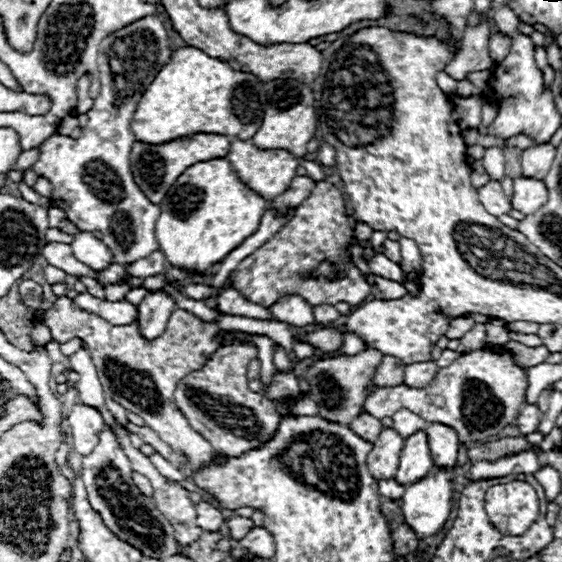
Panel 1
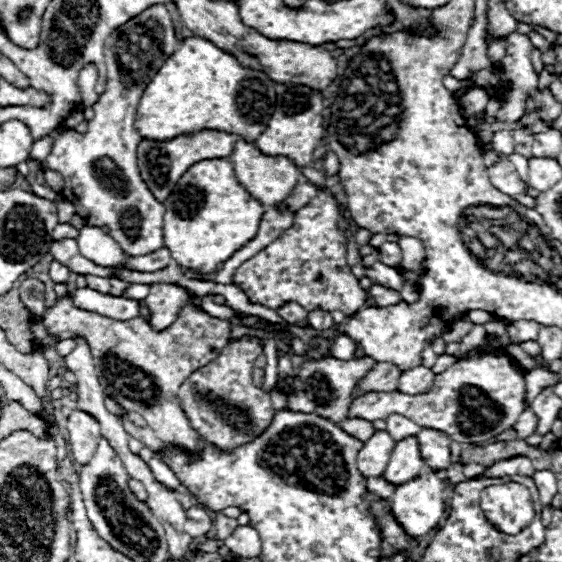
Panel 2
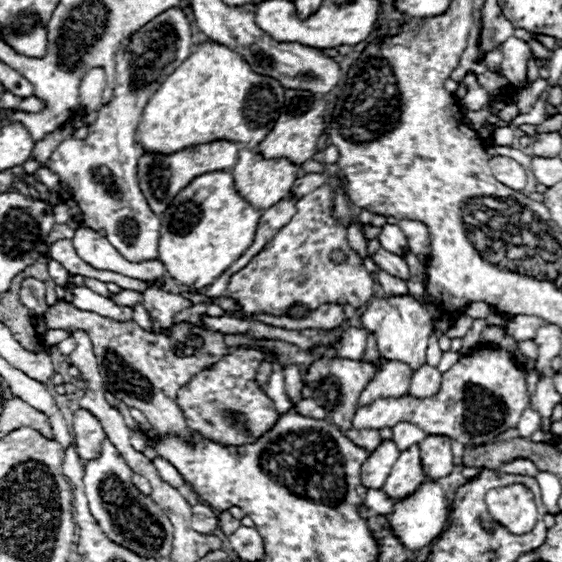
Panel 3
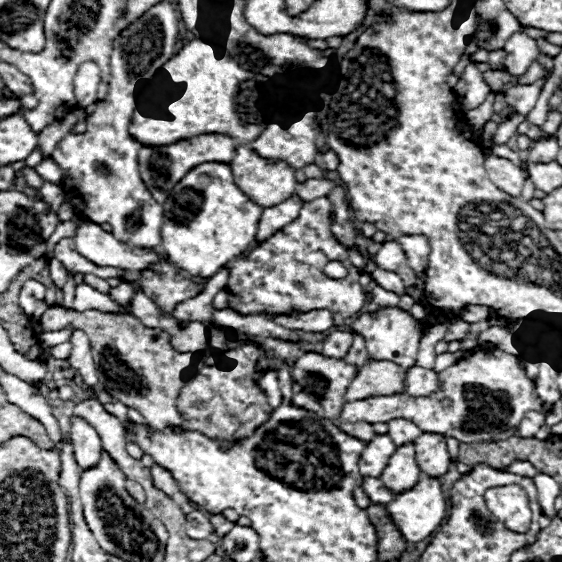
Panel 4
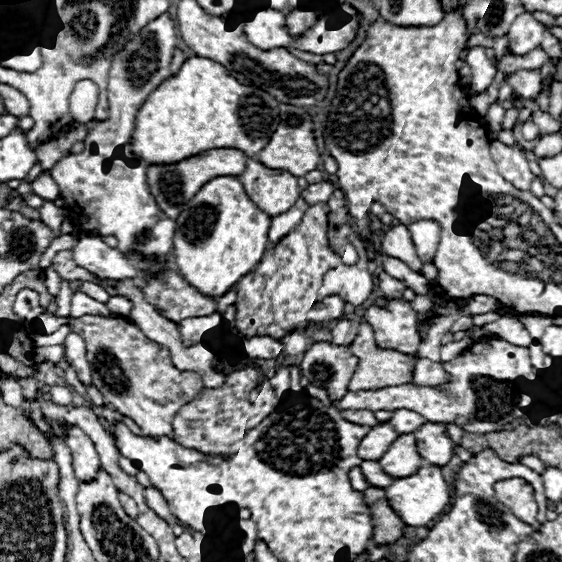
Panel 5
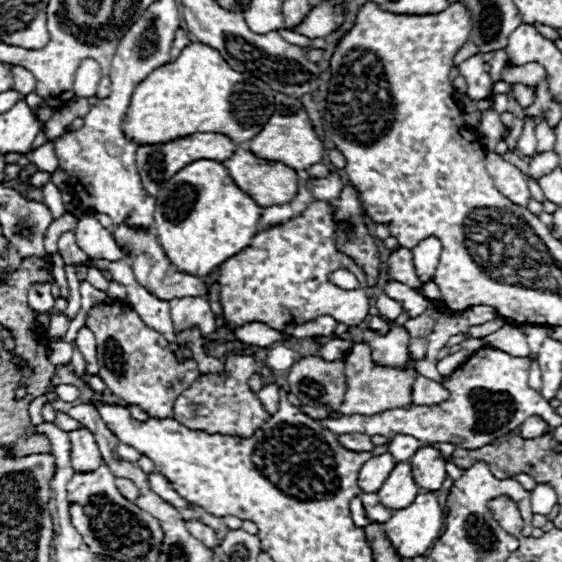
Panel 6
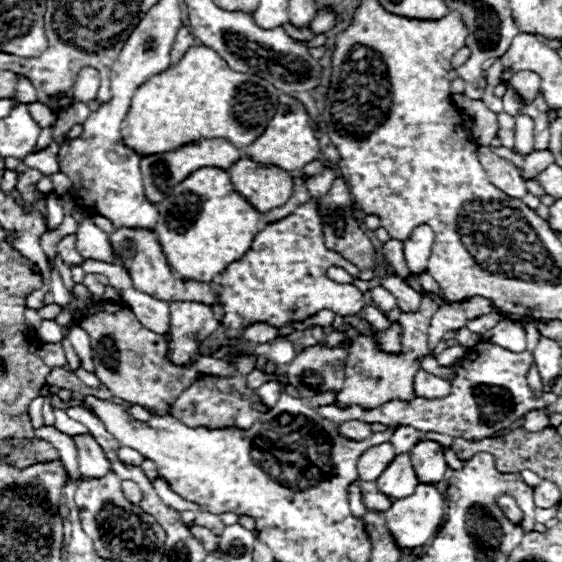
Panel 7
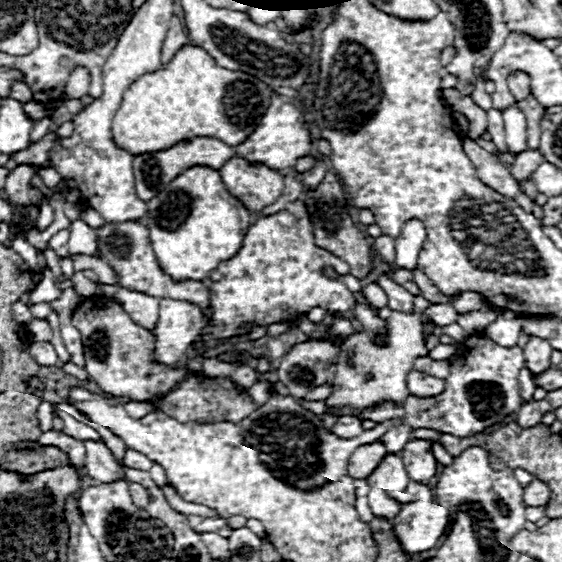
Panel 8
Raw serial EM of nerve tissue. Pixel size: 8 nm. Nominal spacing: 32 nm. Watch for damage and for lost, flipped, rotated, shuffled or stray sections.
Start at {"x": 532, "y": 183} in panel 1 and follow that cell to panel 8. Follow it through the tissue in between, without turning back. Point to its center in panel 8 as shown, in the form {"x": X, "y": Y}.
{"x": 548, "y": 179}

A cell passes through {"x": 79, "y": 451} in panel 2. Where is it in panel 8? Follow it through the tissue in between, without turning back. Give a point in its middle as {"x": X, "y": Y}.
{"x": 101, "y": 464}

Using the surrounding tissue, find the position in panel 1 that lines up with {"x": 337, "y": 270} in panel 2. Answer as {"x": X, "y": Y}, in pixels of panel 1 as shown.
{"x": 342, "y": 262}

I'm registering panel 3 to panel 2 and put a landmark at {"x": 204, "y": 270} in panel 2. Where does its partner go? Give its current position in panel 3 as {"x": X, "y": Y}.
{"x": 199, "y": 282}

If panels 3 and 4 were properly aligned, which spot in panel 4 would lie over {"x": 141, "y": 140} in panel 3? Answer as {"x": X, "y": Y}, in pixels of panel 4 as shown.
{"x": 138, "y": 131}

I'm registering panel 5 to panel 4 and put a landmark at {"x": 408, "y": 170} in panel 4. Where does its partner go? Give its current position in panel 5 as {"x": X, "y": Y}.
{"x": 416, "y": 156}

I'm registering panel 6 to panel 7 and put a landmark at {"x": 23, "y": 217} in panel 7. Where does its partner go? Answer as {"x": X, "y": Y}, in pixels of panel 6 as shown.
{"x": 22, "y": 211}

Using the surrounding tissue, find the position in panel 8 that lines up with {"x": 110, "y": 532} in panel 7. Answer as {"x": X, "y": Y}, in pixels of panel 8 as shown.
{"x": 119, "y": 535}

